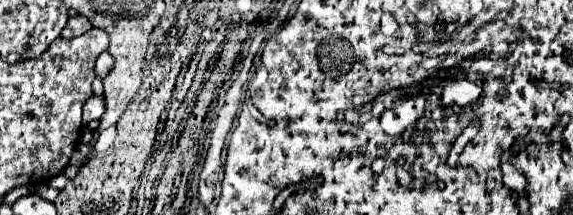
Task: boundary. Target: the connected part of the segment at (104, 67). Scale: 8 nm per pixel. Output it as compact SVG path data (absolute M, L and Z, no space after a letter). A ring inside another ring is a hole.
M108 51L103 52L98 56L95 62L95 73L102 80L108 75L109 71L113 67L114 58Z

